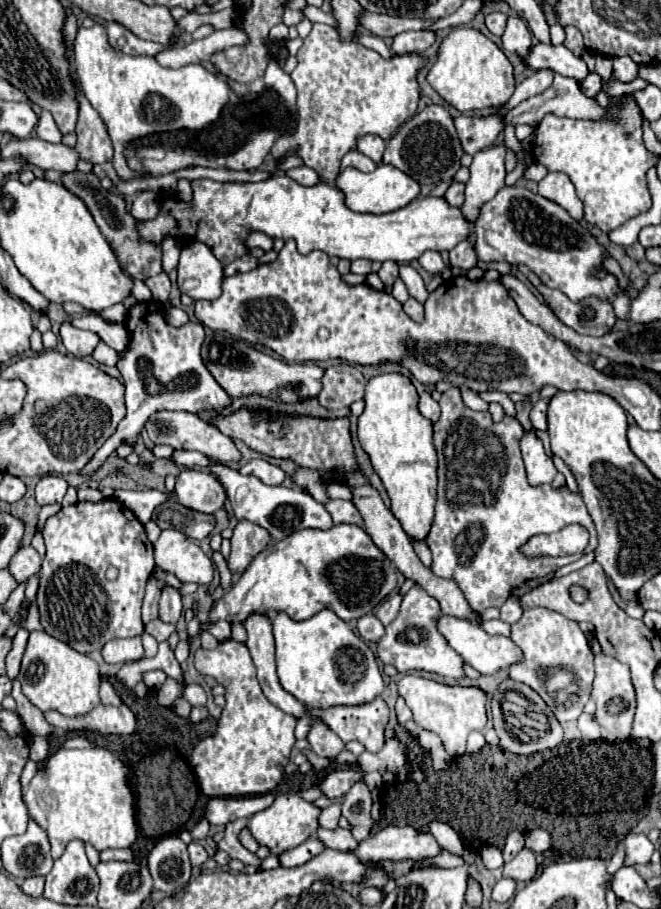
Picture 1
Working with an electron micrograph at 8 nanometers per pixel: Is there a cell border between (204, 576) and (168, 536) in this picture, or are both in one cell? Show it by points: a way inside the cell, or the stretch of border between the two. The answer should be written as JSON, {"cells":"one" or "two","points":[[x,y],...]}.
{"cells":"one","points":[[178,545]]}

